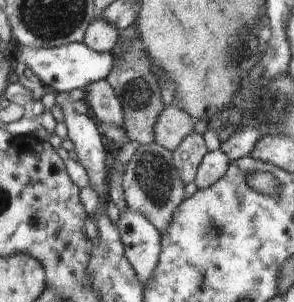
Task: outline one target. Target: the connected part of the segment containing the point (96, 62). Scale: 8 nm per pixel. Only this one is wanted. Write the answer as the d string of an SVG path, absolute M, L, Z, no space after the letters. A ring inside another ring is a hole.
M84 42L66 44L55 48L29 48L23 47L16 60L27 64L39 77L47 90L60 93L85 89L87 84L107 79L112 72L116 58L114 51L97 52L89 48Z

